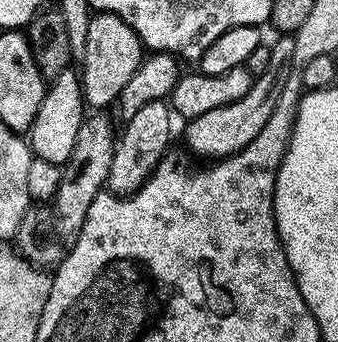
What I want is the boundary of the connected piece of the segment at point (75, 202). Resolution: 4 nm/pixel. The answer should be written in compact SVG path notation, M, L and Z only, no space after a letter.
M99 111L84 120L78 131L77 145L73 157L63 167L61 189L57 189L55 198L46 205L32 206L17 236L17 247L24 259L34 263L40 269L55 269L64 263L77 249L77 241L81 241L81 229L85 229L85 217L89 217L89 209L99 195L104 194L110 181L110 171L115 156L117 127L110 114Z

